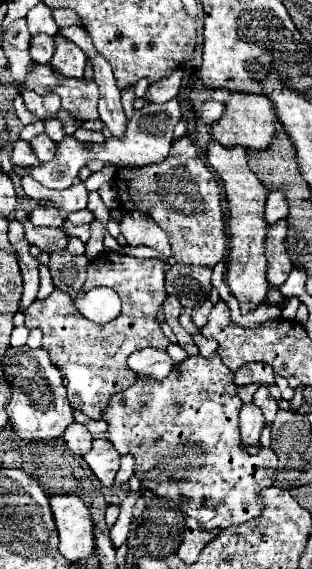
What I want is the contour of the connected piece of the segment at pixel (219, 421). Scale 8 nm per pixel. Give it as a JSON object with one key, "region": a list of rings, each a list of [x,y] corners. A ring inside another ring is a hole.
{"region":[[[213,352],[207,358],[201,354],[189,356],[181,364],[175,364],[163,380],[137,376],[135,386],[125,390],[125,394],[115,394],[115,398],[111,398],[107,410],[103,410],[103,420],[109,426],[107,438],[117,452],[135,458],[135,476],[143,490],[173,500],[203,528],[229,528],[259,516],[259,492],[271,486],[277,470],[277,456],[271,448],[259,450],[255,456],[249,456],[241,448],[237,416],[241,404],[243,402],[237,398],[237,386],[233,384],[233,372],[221,362],[219,354]],[[175,404],[181,404],[181,410],[177,410]]]}

